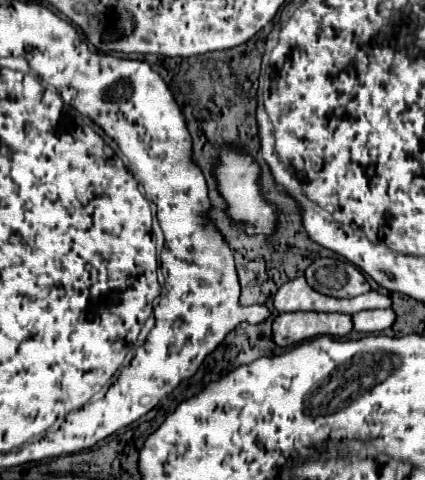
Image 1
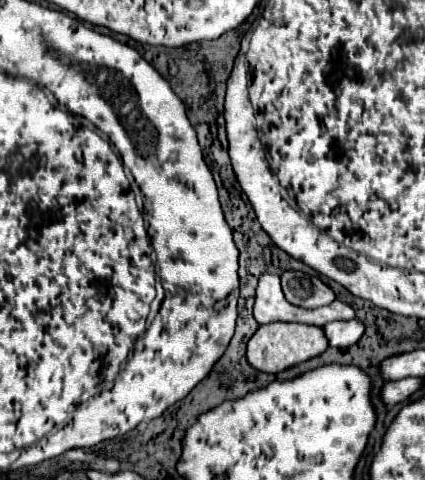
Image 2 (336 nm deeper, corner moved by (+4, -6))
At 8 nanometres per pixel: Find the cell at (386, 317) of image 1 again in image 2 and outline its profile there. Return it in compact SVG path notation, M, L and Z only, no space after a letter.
M358 319L350 321L332 321L324 327L328 335L328 343L332 347L350 347L364 335L364 323Z

